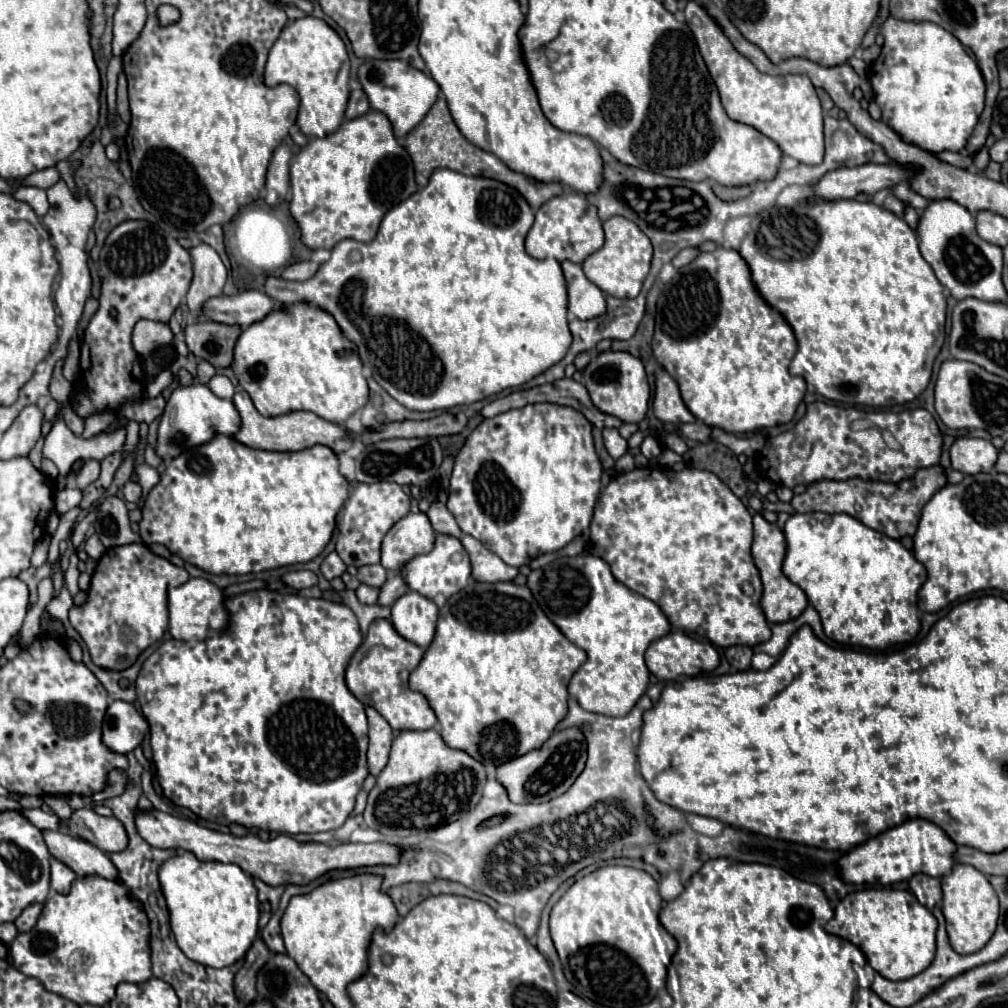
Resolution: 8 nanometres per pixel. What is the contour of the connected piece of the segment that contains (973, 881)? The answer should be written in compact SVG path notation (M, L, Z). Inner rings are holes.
M955 864L951 874L941 878L942 913L947 922L947 934L957 954L979 952L993 936L999 918L999 900L987 876L973 866Z

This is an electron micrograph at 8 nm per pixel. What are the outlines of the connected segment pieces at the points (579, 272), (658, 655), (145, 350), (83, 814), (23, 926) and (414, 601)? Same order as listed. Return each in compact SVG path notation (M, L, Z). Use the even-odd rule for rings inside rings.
M561 262L561 268L569 290L569 310L581 320L601 316L605 312L605 296L591 280L587 280L581 264Z
M669 632L647 648L645 662L657 678L675 680L715 670L719 666L719 654L709 642Z
M139 320L133 328L133 350L139 356L151 354L157 346L163 346L173 340L173 334L167 324L161 322L151 322L151 320Z
M81 808L75 810L71 816L71 822L67 830L93 846L101 848L103 852L119 852L127 846L127 834L123 830L123 824L117 818L99 816L93 812L93 808Z
M31 904L31 906L27 906L27 908L17 916L17 920L15 920L17 930L19 930L19 932L27 932L27 930L31 930L31 928L35 926L39 914L41 914L41 908L43 908L41 904Z
M419 592L403 594L391 608L391 622L395 630L421 648L427 648L433 642L437 616L437 604Z

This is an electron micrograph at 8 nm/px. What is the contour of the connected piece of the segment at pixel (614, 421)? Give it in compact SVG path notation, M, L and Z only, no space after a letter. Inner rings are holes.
M561 378L553 384L543 384L543 386L529 388L529 390L517 390L509 396L503 396L503 398L489 402L487 406L481 408L479 414L483 418L493 418L493 416L503 414L511 408L523 408L531 402L555 402L561 406L571 406L571 408L579 410L597 428L607 428L607 426L619 428L623 424L619 418L603 414L601 410L597 410L587 394L587 388L579 382L575 382L573 378Z

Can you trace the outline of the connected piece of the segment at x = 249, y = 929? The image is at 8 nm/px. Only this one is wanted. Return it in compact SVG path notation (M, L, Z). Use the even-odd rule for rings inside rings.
M191 852L177 854L159 868L171 930L183 954L199 964L225 968L245 956L257 936L259 900L253 878L235 864L203 862Z

